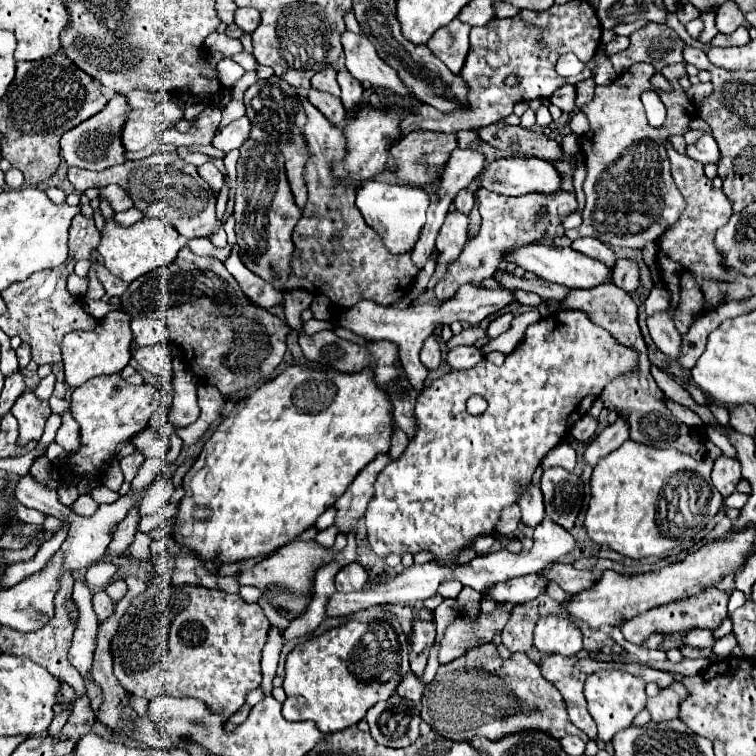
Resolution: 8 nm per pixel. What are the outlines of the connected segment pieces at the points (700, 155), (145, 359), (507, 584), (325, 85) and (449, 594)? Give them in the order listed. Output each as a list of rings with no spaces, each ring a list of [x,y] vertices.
[[[710,133],[702,135],[694,145],[686,145],[686,155],[704,163],[704,165],[706,163],[716,163],[720,159],[720,151],[718,151],[716,141]]]
[[[164,343],[154,345],[154,347],[136,347],[132,357],[144,371],[162,379],[172,379],[172,357],[170,357],[170,367],[168,367],[168,349]]]
[[[538,573],[514,577],[514,579],[508,579],[500,585],[494,585],[490,591],[490,597],[494,601],[500,601],[500,603],[522,605],[526,601],[536,599],[546,589],[546,583],[548,583],[546,577],[540,577]]]
[[[326,65],[324,69],[314,73],[312,87],[318,89],[318,91],[326,91],[326,93],[332,93],[332,95],[340,97],[340,87],[336,83],[336,71],[334,71],[332,65]]]
[[[444,581],[438,589],[438,593],[444,597],[444,599],[456,599],[458,593],[460,593],[462,585],[458,581]]]

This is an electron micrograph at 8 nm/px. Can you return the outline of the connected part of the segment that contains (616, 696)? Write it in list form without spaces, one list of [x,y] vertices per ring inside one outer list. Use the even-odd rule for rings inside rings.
[[[606,669],[592,673],[584,683],[584,697],[588,703],[588,713],[598,725],[598,737],[602,743],[608,743],[616,731],[630,727],[638,711],[642,711],[648,701],[644,683],[638,677],[620,669]]]

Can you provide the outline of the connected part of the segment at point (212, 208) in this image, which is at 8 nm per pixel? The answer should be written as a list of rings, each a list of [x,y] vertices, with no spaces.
[[[154,153],[150,157],[138,161],[126,161],[102,173],[82,171],[76,167],[68,169],[68,181],[84,193],[88,187],[104,187],[110,183],[120,185],[134,201],[134,207],[140,209],[146,217],[158,217],[168,221],[182,237],[206,237],[212,231],[220,229],[220,221],[216,219],[216,199],[210,193],[208,183],[198,175],[198,169],[174,153]]]

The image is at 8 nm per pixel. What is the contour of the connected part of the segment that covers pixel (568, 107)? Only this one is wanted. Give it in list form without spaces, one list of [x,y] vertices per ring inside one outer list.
[[[564,85],[564,87],[556,89],[556,93],[550,97],[550,101],[552,101],[556,107],[560,107],[564,113],[570,113],[570,111],[576,109],[574,97],[576,97],[574,85]]]

